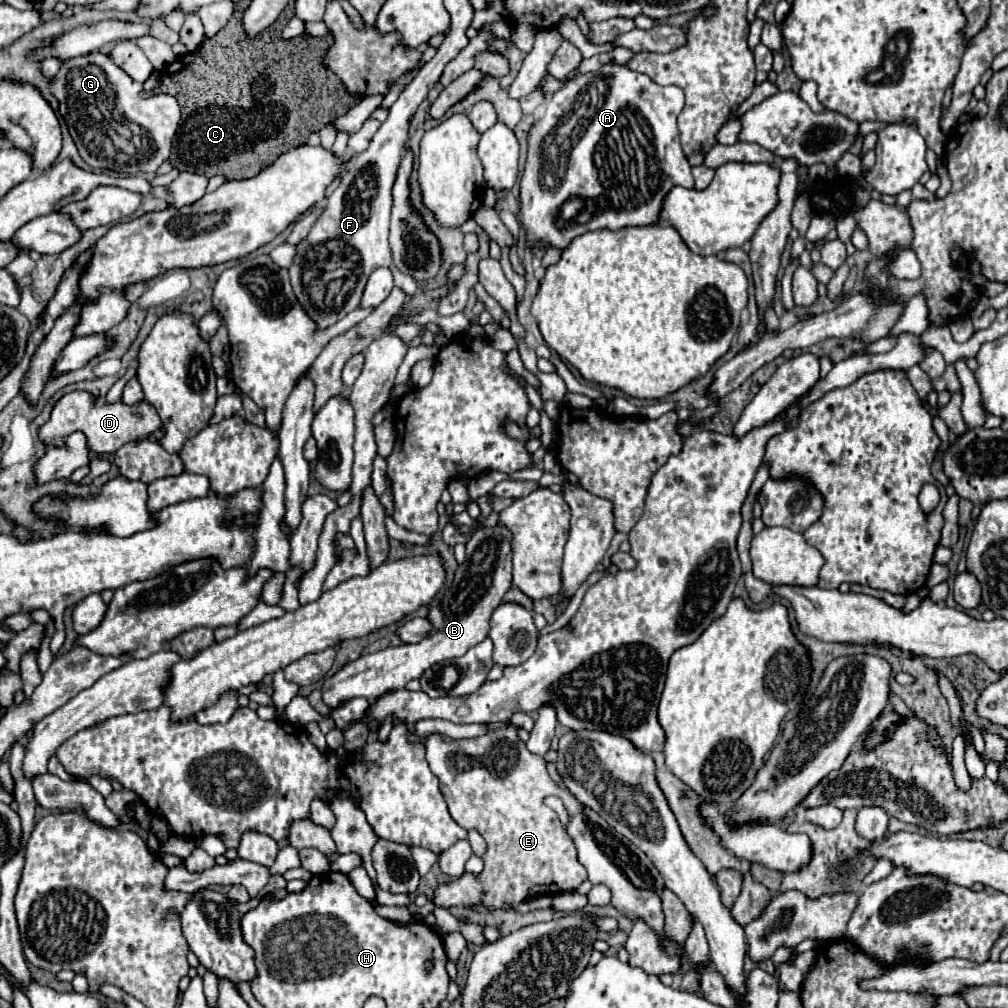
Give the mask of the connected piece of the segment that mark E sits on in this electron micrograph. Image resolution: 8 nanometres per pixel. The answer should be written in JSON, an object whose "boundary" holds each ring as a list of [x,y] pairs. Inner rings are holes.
{"boundary":[[[511,721],[487,723],[487,733],[473,739],[451,739],[441,733],[431,733],[425,739],[425,749],[427,749],[427,761],[431,765],[431,771],[437,773],[441,781],[441,793],[449,805],[451,817],[463,829],[477,829],[489,845],[483,857],[485,871],[481,875],[465,873],[461,879],[437,887],[433,897],[433,903],[437,907],[483,903],[493,909],[507,909],[513,903],[537,895],[557,895],[563,891],[575,891],[587,879],[587,871],[577,861],[575,843],[563,829],[555,811],[549,809],[543,803],[543,799],[547,795],[561,797],[567,809],[571,811],[571,815],[581,811],[583,805],[569,791],[557,787],[551,781],[545,769],[545,759],[527,749],[527,745],[517,735],[517,727]]]}

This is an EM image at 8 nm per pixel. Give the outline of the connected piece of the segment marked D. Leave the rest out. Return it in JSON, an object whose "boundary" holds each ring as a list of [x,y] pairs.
{"boundary":[[[71,391],[63,395],[59,401],[55,401],[49,421],[39,427],[39,441],[45,447],[65,447],[67,437],[79,431],[87,439],[87,449],[103,457],[103,455],[113,455],[119,447],[127,443],[139,443],[149,439],[161,427],[163,427],[163,421],[157,409],[145,399],[133,405],[127,405],[121,399],[115,403],[107,403],[97,399],[97,395],[89,391]]]}

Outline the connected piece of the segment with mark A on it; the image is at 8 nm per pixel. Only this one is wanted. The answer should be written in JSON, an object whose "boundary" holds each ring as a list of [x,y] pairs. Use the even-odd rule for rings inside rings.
{"boundary":[[[615,61],[605,63],[599,71],[593,73],[577,73],[573,79],[567,79],[549,99],[547,111],[541,119],[537,119],[531,129],[529,129],[529,149],[527,149],[527,163],[525,171],[521,177],[521,193],[519,193],[519,211],[517,221],[525,233],[525,241],[531,251],[537,249],[565,249],[573,237],[583,235],[587,231],[597,231],[597,229],[609,229],[609,231],[619,231],[629,225],[649,225],[649,223],[659,223],[659,207],[663,201],[663,195],[673,185],[683,185],[683,187],[693,187],[693,177],[691,177],[691,165],[683,153],[681,141],[679,141],[679,131],[677,131],[677,117],[685,107],[685,95],[683,89],[677,85],[657,85],[649,75],[639,73],[629,69],[627,65],[619,65]],[[569,201],[577,201],[579,209],[575,215],[567,217],[563,215],[563,207]]]}

